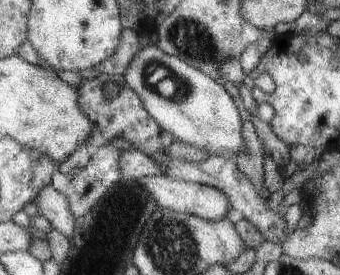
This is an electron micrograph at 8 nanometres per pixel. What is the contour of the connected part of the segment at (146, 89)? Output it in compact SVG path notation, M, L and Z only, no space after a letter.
M149 43L132 56L131 62L121 76L124 83L141 99L147 114L162 129L174 136L176 141L183 141L185 144L204 150L208 156L220 156L227 160L236 159L237 154L244 147L244 141L240 136L242 123L232 99L218 81L208 77L199 69L177 57L165 54L156 45Z

